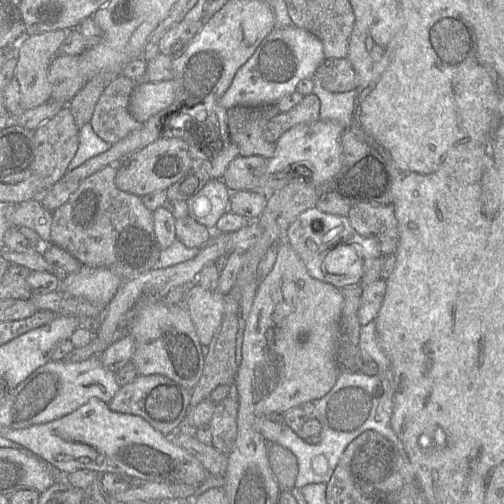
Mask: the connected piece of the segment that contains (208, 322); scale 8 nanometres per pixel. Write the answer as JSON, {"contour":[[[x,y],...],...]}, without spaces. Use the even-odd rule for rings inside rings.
{"contour":[[[198,282],[188,286],[182,304],[188,310],[203,346],[209,346],[221,325],[225,309],[224,296],[218,291],[204,289]]]}

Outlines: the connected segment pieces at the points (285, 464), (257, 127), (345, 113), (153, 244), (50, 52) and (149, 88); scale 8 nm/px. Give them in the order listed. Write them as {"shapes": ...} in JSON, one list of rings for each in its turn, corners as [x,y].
{"shapes":[[[[275,442],[268,443],[267,454],[280,491],[291,491],[295,487],[298,474],[296,456],[290,450]]],[[[276,103],[237,105],[227,109],[230,140],[238,146],[239,155],[272,158],[276,144],[264,138],[264,128],[279,113]]],[[[316,76],[312,77],[312,81],[313,93],[320,99],[320,119],[332,120],[345,129],[350,128],[357,90],[334,93],[326,90]]],[[[107,165],[86,177],[68,200],[52,212],[51,244],[69,252],[82,265],[106,267],[122,280],[128,280],[157,267],[161,248],[154,232],[153,212],[146,208],[140,196],[116,187],[116,172],[117,165]]],[[[58,29],[24,36],[16,45],[17,64],[14,78],[20,87],[20,104],[23,110],[35,108],[51,100],[51,84],[48,79],[48,68],[52,59],[58,54],[59,47],[65,40],[67,30]]],[[[173,80],[159,82],[140,81],[130,96],[129,112],[142,123],[151,116],[170,106],[174,100]]]]}

